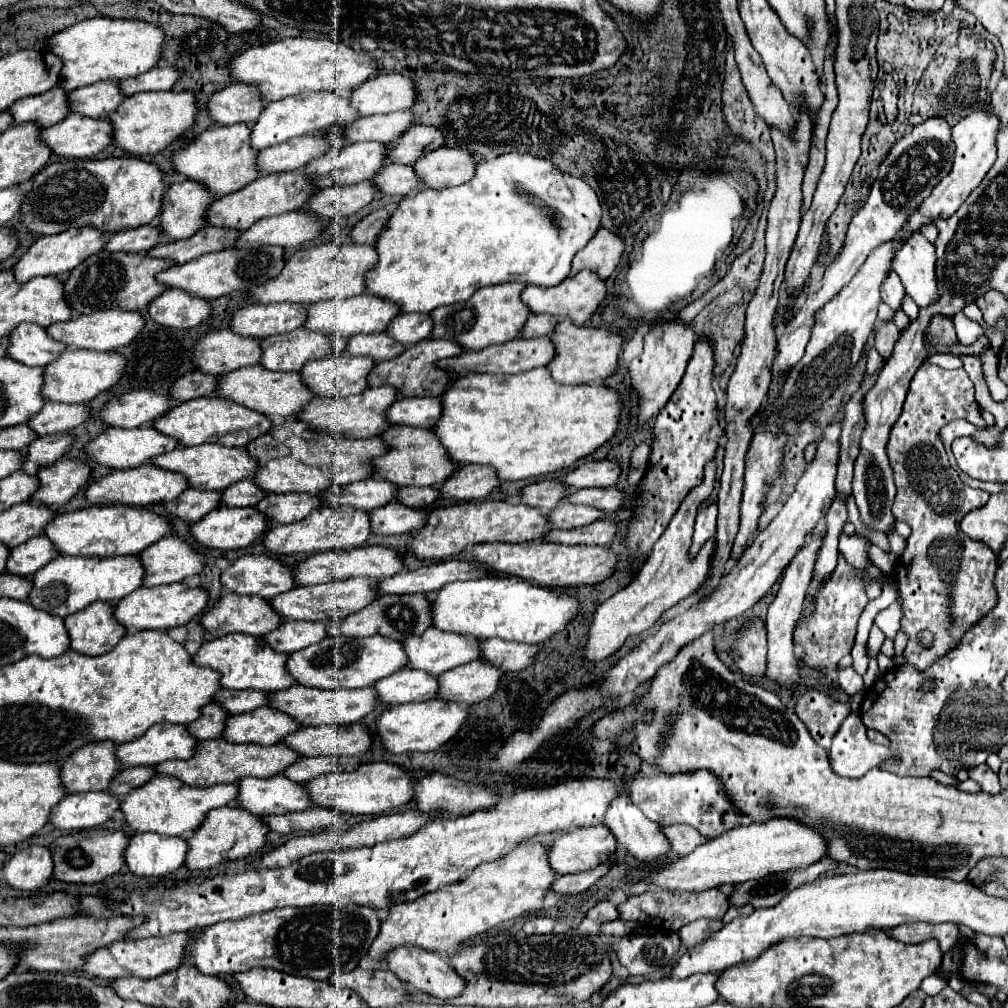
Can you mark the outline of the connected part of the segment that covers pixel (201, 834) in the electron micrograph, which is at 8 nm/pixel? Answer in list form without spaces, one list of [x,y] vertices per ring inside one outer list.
[[[218,807],[212,809],[202,823],[202,827],[194,833],[194,837],[188,839],[188,857],[186,857],[186,867],[188,869],[210,869],[226,861],[238,861],[252,857],[260,853],[266,845],[266,835],[268,827],[262,821],[262,817],[240,809],[240,807]]]

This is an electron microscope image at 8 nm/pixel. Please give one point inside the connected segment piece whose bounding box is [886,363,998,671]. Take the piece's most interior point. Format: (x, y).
(945, 579)

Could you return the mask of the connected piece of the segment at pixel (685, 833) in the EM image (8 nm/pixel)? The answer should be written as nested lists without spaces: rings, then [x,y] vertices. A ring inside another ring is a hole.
[[[670,825],[670,827],[660,827],[660,829],[662,829],[662,835],[670,841],[670,847],[672,847],[674,855],[688,855],[698,845],[702,845],[706,841],[690,825]]]

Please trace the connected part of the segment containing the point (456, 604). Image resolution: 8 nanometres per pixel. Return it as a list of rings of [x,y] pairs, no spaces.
[[[486,577],[474,581],[456,581],[438,591],[432,603],[434,627],[452,633],[474,635],[480,639],[500,637],[518,643],[542,643],[558,635],[570,621],[576,619],[580,601],[570,593],[556,593],[552,589],[522,581],[518,577]]]

